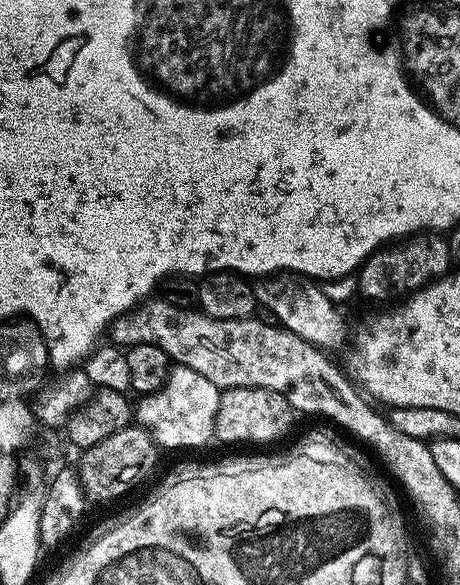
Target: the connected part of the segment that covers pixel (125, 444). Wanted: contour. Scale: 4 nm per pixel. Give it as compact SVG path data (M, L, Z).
M129 426L118 430L118 434L110 434L110 438L102 438L94 446L83 449L79 453L80 484L84 488L85 497L96 500L112 500L120 496L136 479L140 472L148 476L156 464L158 445L152 438L152 433L143 426Z

